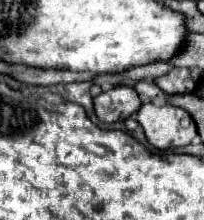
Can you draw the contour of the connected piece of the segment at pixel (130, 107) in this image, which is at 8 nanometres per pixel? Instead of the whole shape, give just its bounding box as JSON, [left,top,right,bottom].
[94,86,142,122]

